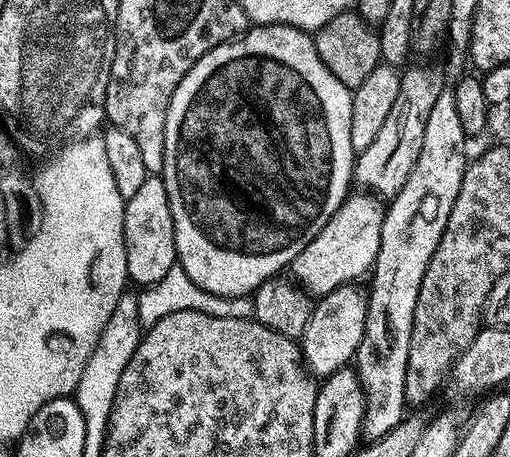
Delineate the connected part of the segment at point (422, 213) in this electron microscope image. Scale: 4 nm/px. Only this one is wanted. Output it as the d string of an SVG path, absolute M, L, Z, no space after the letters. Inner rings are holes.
M443 87L427 117L419 157L402 189L390 200L389 209L387 207L382 218L379 251L371 268L373 288L367 291L365 328L355 356L355 370L361 378L361 388L365 391L365 416L361 422L361 433L369 441L383 438L403 423L401 418L405 415L407 403L407 353L411 345L415 301L419 297L423 273L443 237L447 217L450 216L465 176L467 158L459 147L466 139L455 109L453 90Z

